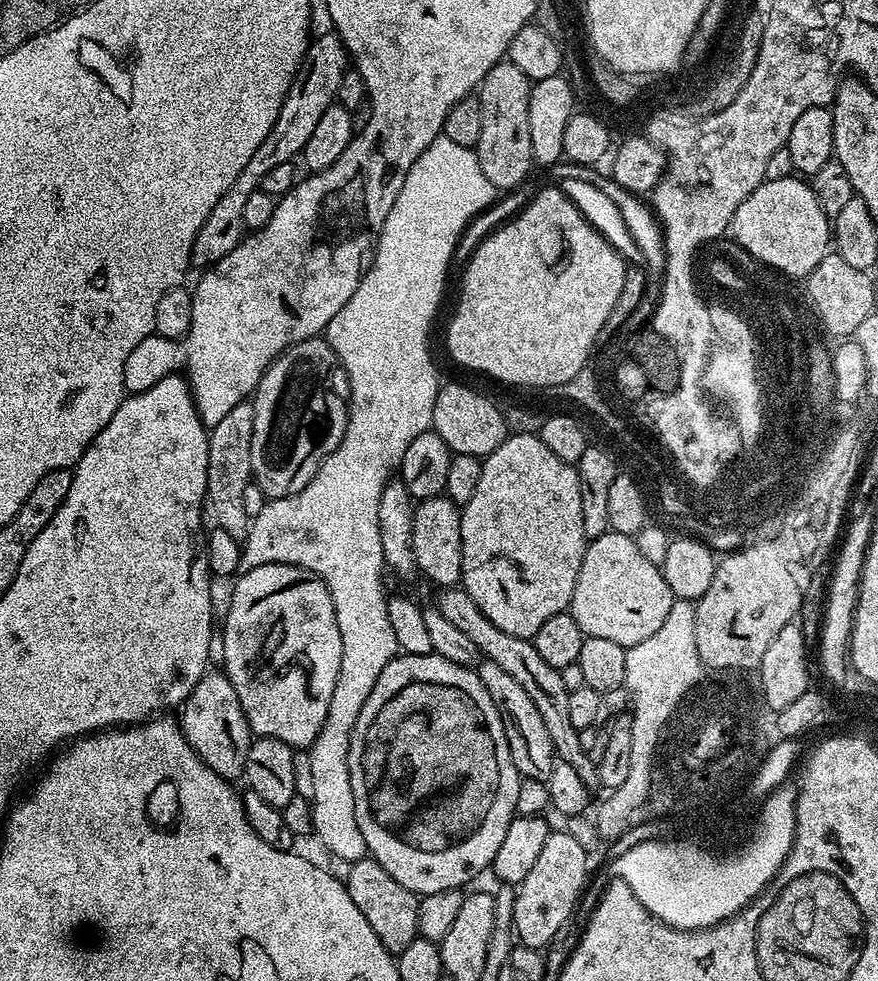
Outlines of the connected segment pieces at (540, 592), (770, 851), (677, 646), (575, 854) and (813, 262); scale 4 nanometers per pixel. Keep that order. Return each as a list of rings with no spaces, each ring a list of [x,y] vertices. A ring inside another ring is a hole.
[[[509,435],[491,454],[483,457],[482,478],[478,478],[474,498],[470,498],[470,502],[462,505],[460,529],[462,530],[462,574],[460,575],[462,586],[470,594],[470,598],[474,598],[478,610],[482,610],[482,614],[486,614],[486,618],[490,618],[490,622],[494,622],[498,630],[504,630],[506,634],[531,638],[536,635],[538,626],[546,622],[546,618],[554,618],[554,614],[569,611],[586,547],[586,537],[582,530],[582,486],[575,467],[562,462],[562,458],[558,458],[558,454],[554,454],[554,450],[550,450],[550,446],[546,446],[546,442],[542,442],[539,435]]]
[[[785,782],[779,788],[774,789],[758,808],[758,813],[763,817],[763,825],[755,833],[755,839],[752,844],[744,848],[732,859],[712,859],[712,856],[704,855],[704,852],[697,851],[694,847],[684,847],[684,844],[674,844],[670,838],[663,840],[644,840],[641,844],[636,844],[633,848],[628,848],[612,864],[612,876],[618,880],[624,880],[630,890],[646,906],[650,915],[656,916],[664,923],[672,925],[674,928],[683,928],[685,930],[695,930],[697,928],[711,928],[713,924],[718,924],[722,920],[736,912],[741,912],[748,903],[758,896],[763,889],[760,884],[766,886],[765,880],[760,880],[760,872],[764,868],[775,868],[779,870],[776,864],[782,866],[783,862],[780,856],[787,858],[784,848],[789,851],[792,849],[788,845],[788,832],[796,835],[796,793],[795,787],[791,788],[791,783]]]
[[[673,599],[670,614],[666,614],[666,622],[662,622],[662,626],[658,626],[658,630],[650,634],[650,638],[642,638],[642,642],[628,649],[624,683],[631,685],[639,705],[636,711],[636,728],[632,733],[630,774],[626,777],[626,782],[622,782],[622,786],[611,789],[605,795],[608,797],[601,802],[600,809],[594,815],[596,835],[601,841],[619,841],[624,836],[620,828],[624,825],[625,816],[639,804],[648,784],[648,753],[654,747],[652,741],[655,739],[656,728],[659,728],[660,721],[664,720],[665,713],[672,708],[681,692],[702,679],[696,663],[695,650],[698,642],[694,632],[695,617],[696,606],[693,601]]]
[[[567,830],[549,831],[546,846],[542,846],[542,854],[538,854],[538,859],[534,861],[530,874],[526,874],[526,878],[516,888],[512,927],[519,943],[541,950],[547,949],[552,944],[551,940],[563,930],[564,923],[572,916],[572,911],[573,914],[577,911],[581,895],[589,883],[588,856],[590,856],[589,849],[584,848],[578,842],[578,838],[571,836]]]
[[[795,175],[765,180],[738,206],[730,236],[754,259],[777,273],[807,277],[830,248],[830,218],[818,206],[811,187]]]

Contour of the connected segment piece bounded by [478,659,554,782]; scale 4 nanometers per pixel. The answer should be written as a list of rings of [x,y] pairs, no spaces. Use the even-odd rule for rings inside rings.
[[[481,659],[479,664],[482,686],[486,686],[486,694],[490,694],[492,701],[499,707],[514,766],[520,771],[521,777],[528,779],[529,776],[532,780],[547,781],[554,763],[554,753],[552,739],[546,730],[546,722],[542,722],[542,714],[538,714],[538,706],[534,706],[530,694],[526,694],[526,690],[518,686],[516,679],[506,674],[506,670],[501,670],[498,666],[494,666],[494,662],[485,659]]]

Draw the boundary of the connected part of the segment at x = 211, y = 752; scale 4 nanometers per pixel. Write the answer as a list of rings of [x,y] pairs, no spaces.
[[[223,671],[205,672],[184,701],[182,711],[184,713],[178,716],[178,723],[186,742],[196,751],[196,757],[223,780],[239,781],[243,777],[246,754],[254,737],[242,710],[242,702],[238,702],[238,694],[234,694],[234,686]]]

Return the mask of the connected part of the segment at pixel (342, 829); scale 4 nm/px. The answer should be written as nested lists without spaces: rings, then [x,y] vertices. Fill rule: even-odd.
[[[443,134],[421,154],[418,162],[414,162],[414,166],[410,166],[410,174],[406,174],[406,182],[402,182],[402,190],[398,194],[398,198],[394,198],[394,206],[390,206],[390,214],[386,214],[386,222],[382,226],[380,237],[376,243],[376,257],[373,258],[371,266],[368,267],[368,272],[360,280],[358,290],[354,290],[350,302],[346,302],[346,306],[342,306],[342,310],[338,310],[338,314],[334,314],[334,318],[330,318],[326,329],[328,345],[334,350],[339,367],[341,369],[344,367],[344,376],[348,379],[348,392],[346,391],[348,425],[344,431],[342,442],[321,462],[314,478],[310,478],[310,482],[306,482],[306,486],[302,486],[302,490],[298,490],[298,494],[290,494],[277,500],[268,500],[262,506],[262,510],[258,510],[258,514],[251,517],[248,535],[242,541],[240,562],[244,572],[249,572],[258,566],[266,566],[267,564],[293,564],[319,576],[330,590],[330,598],[334,602],[334,610],[338,618],[338,634],[342,634],[342,666],[338,674],[338,682],[334,686],[334,694],[330,698],[330,710],[326,710],[326,722],[322,722],[322,730],[318,734],[318,738],[314,738],[311,748],[307,749],[306,756],[308,756],[308,776],[312,779],[312,796],[310,795],[312,831],[317,837],[320,835],[320,840],[324,843],[326,851],[333,852],[338,859],[348,860],[347,862],[355,862],[368,856],[366,838],[362,838],[362,830],[358,830],[358,818],[354,818],[354,790],[350,790],[350,762],[348,761],[350,758],[350,738],[354,730],[354,722],[358,722],[358,714],[362,714],[362,706],[366,706],[366,698],[370,698],[370,690],[374,690],[374,682],[378,682],[378,674],[382,674],[382,670],[386,670],[388,663],[395,660],[398,655],[394,629],[390,626],[390,614],[386,614],[388,596],[386,591],[384,592],[383,580],[386,565],[382,554],[380,531],[378,530],[378,502],[382,498],[382,490],[388,485],[388,481],[393,479],[394,473],[399,469],[402,454],[406,454],[410,442],[414,442],[414,438],[418,438],[418,434],[427,432],[432,427],[434,402],[442,380],[441,377],[436,377],[436,364],[432,361],[431,354],[428,353],[428,331],[432,328],[432,319],[435,318],[436,311],[440,308],[440,299],[444,296],[444,279],[448,276],[448,263],[453,263],[453,252],[456,243],[464,229],[493,203],[494,196],[492,195],[494,195],[492,183],[490,178],[486,178],[486,174],[482,174],[482,166],[478,162],[475,151],[466,146],[458,146],[458,142],[450,142],[450,138],[446,138]]]

